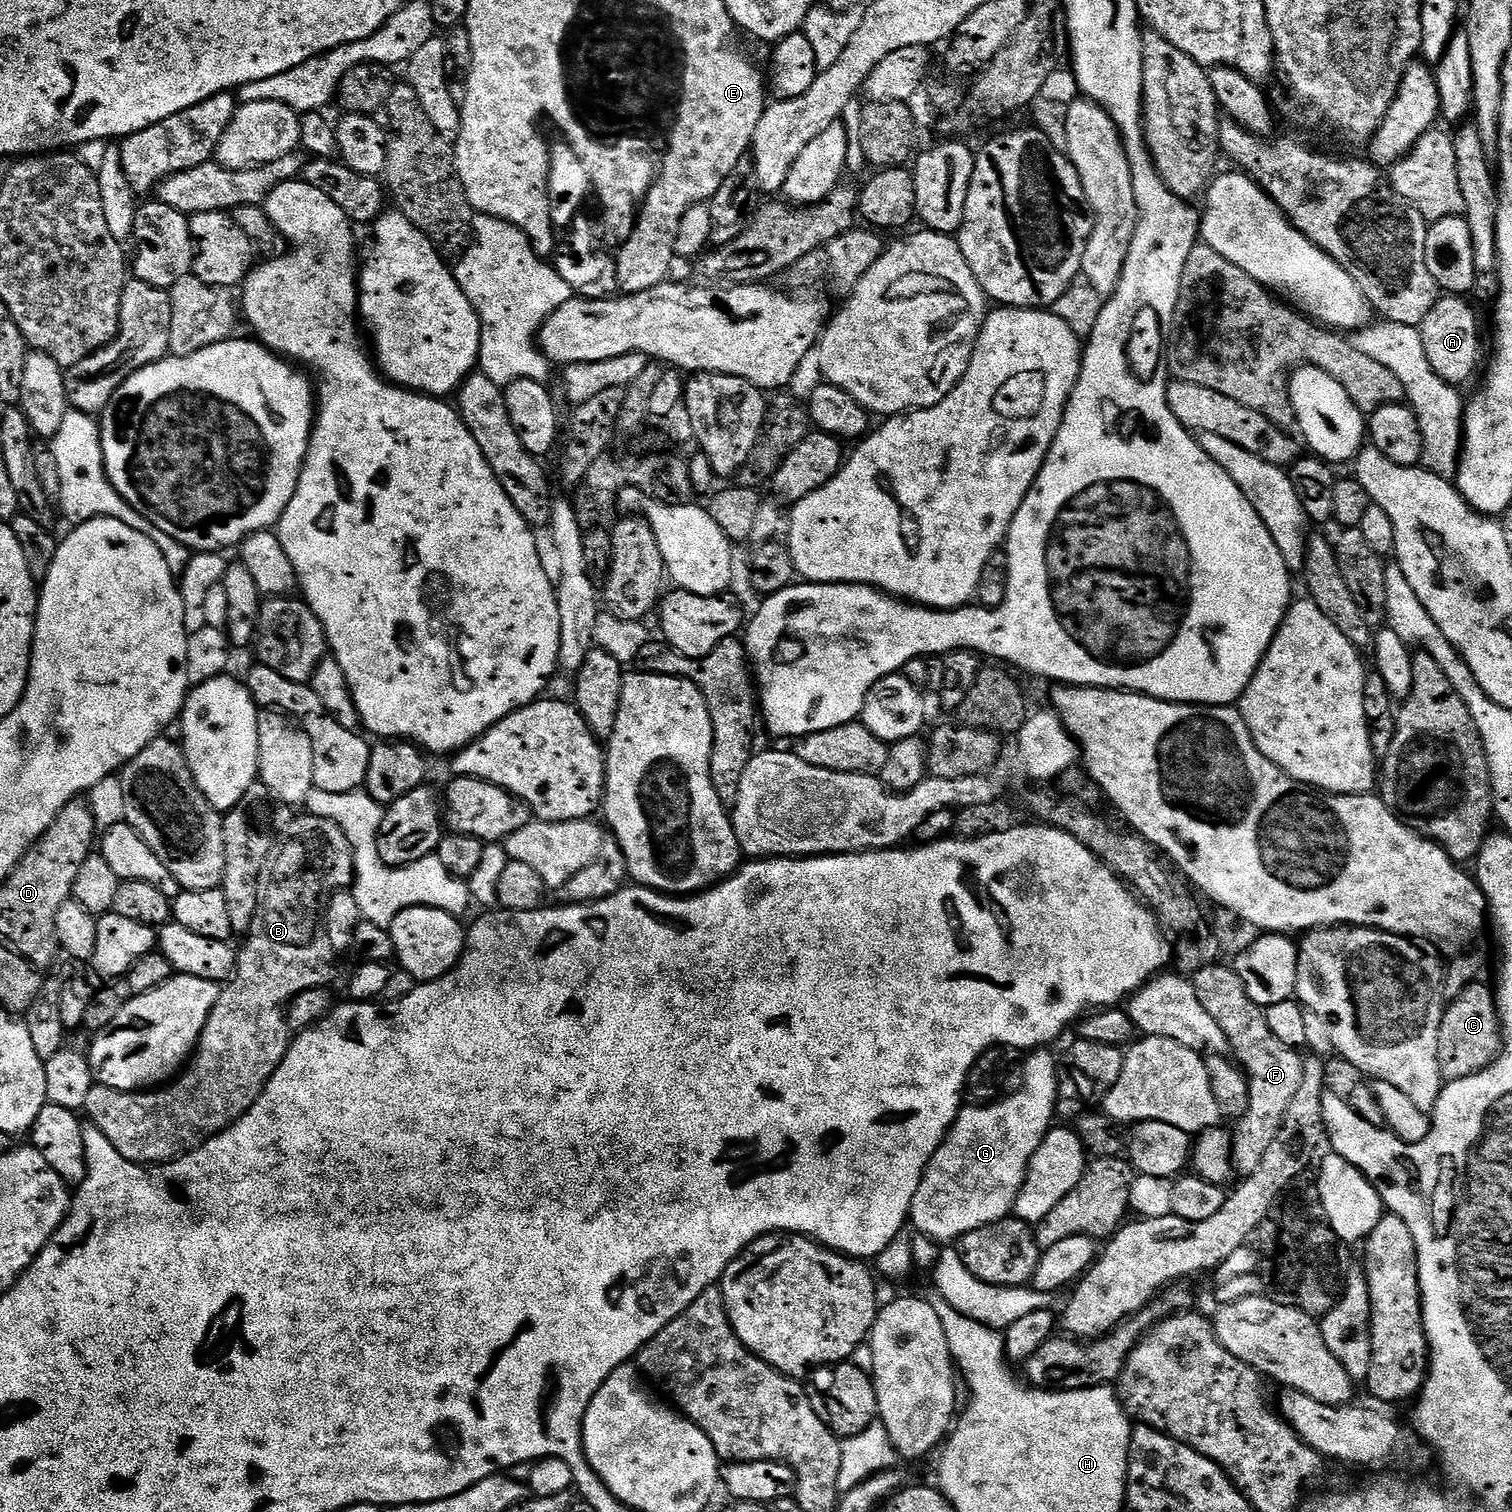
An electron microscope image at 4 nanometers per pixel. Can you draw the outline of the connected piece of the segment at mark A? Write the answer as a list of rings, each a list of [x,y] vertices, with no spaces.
[[[1441,295],[1434,310],[1426,314],[1418,329],[1422,334],[1426,358],[1430,366],[1434,366],[1434,374],[1438,374],[1442,382],[1453,386],[1466,383],[1480,364],[1480,324],[1476,321],[1475,310],[1466,301],[1464,296]]]

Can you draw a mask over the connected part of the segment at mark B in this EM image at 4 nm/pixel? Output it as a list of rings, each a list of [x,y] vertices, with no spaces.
[[[311,814],[303,815],[298,817],[297,820],[290,821],[285,826],[284,833],[281,836],[279,833],[278,839],[273,843],[270,854],[262,866],[262,874],[258,878],[258,910],[254,914],[254,922],[246,933],[248,941],[242,946],[239,945],[236,953],[236,970],[232,973],[227,983],[223,985],[214,1010],[210,1010],[210,1018],[206,1018],[206,1026],[202,1030],[200,1041],[196,1044],[196,1051],[192,1053],[183,1071],[167,1086],[157,1086],[151,1090],[141,1090],[138,1092],[119,1092],[110,1086],[102,1086],[98,1082],[93,1083],[82,1109],[83,1115],[85,1117],[88,1115],[87,1119],[90,1123],[98,1130],[102,1130],[102,1134],[106,1134],[106,1138],[110,1138],[110,1146],[114,1146],[114,1150],[118,1150],[118,1154],[122,1154],[122,1158],[133,1160],[134,1163],[145,1166],[166,1164],[170,1160],[176,1160],[178,1157],[202,1147],[211,1136],[217,1136],[219,1132],[225,1132],[235,1120],[242,1118],[242,1114],[246,1114],[250,1110],[250,1106],[254,1106],[254,1102],[262,1094],[266,1082],[274,1074],[274,1070],[278,1070],[282,1058],[288,1053],[290,1029],[286,1013],[292,1000],[306,990],[322,988],[329,983],[327,980],[332,976],[332,951],[334,951],[334,945],[328,939],[328,934],[322,927],[322,913],[328,901],[331,900],[333,892],[343,892],[351,889],[354,879],[352,851],[350,850],[350,844],[346,842],[346,836],[342,834],[342,830],[334,822]]]

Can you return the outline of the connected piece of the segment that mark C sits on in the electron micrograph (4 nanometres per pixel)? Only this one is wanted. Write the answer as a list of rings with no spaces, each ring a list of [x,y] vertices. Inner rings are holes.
[[[1477,982],[1466,986],[1462,994],[1451,997],[1447,1001],[1436,1041],[1438,1066],[1445,1081],[1461,1080],[1488,1067],[1499,1056],[1502,1047],[1500,1009],[1496,1007],[1495,991],[1487,988],[1484,982]]]

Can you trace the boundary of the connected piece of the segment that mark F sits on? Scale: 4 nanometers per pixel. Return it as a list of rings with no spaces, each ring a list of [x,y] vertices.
[[[1220,962],[1208,964],[1193,973],[1192,985],[1198,1002],[1226,1034],[1229,1049],[1249,1080],[1247,1110],[1237,1119],[1230,1138],[1233,1169],[1245,1176],[1261,1165],[1263,1154],[1277,1133],[1291,1099],[1298,1092],[1302,1084],[1304,1059],[1297,1049],[1286,1047],[1274,1037],[1266,1025],[1263,1009],[1246,994],[1235,969],[1231,965],[1222,965]]]

